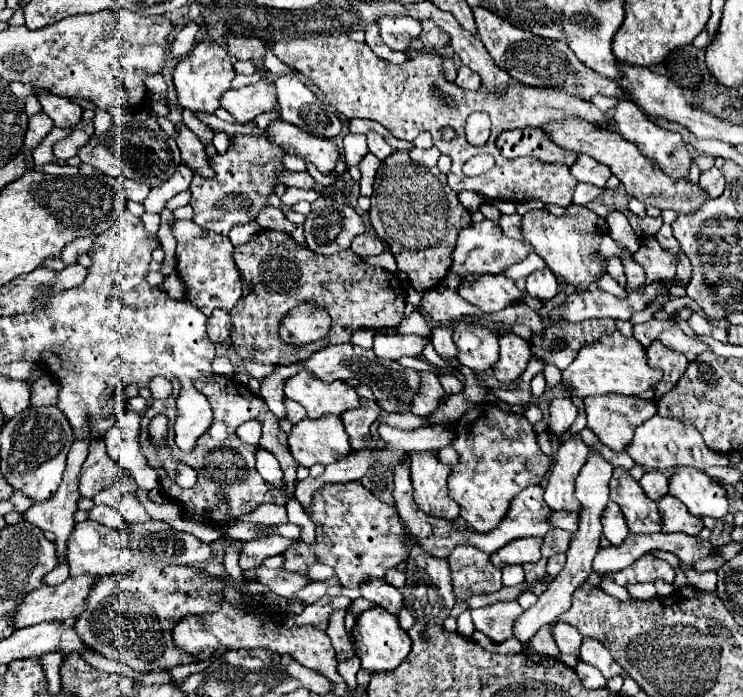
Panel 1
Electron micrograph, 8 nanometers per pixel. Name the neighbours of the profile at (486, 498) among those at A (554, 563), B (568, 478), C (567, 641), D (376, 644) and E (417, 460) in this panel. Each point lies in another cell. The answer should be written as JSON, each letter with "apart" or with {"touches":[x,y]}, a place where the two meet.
{"A":"apart","B":{"touches":[550,466]},"C":"apart","D":"apart","E":{"touches":[449,494]}}

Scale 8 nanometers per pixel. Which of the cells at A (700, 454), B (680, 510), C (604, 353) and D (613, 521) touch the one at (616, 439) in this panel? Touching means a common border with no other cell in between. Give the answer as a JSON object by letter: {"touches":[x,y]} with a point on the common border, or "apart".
{"A":{"touches":[638,426]},"B":"apart","C":{"touches":[610,393]},"D":"apart"}

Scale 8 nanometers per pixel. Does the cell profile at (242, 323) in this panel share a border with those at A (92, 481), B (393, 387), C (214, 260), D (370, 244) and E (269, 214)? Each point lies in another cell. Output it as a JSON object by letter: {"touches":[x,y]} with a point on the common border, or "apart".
{"A":"apart","B":{"touches":[325,346]},"C":{"touches":[237,266]},"D":{"touches":[354,253]},"E":{"touches":[277,230]}}

